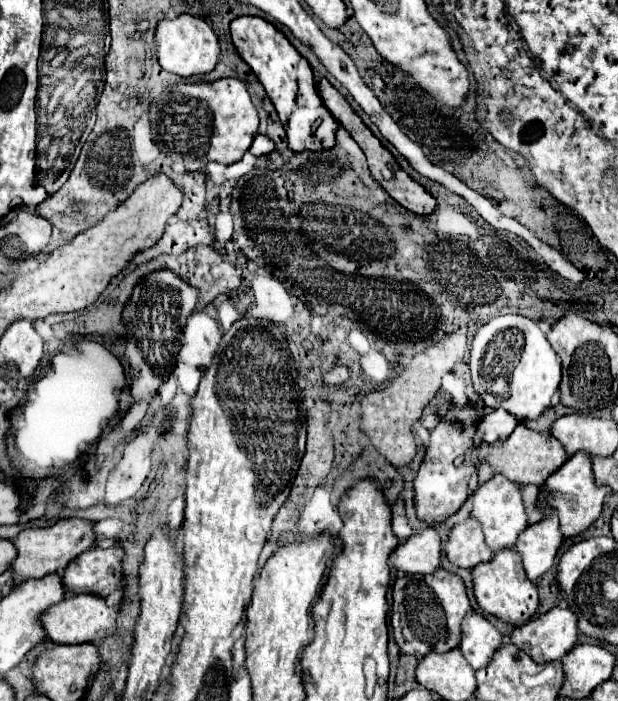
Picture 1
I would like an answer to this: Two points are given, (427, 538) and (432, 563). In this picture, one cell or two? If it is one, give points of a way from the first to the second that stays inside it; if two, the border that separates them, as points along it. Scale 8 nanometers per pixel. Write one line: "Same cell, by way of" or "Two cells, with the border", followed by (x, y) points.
Same cell, by way of (433, 551)

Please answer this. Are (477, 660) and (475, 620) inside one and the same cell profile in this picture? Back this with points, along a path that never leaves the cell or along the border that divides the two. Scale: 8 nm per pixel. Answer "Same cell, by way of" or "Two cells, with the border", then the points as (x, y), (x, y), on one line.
Same cell, by way of (478, 659)

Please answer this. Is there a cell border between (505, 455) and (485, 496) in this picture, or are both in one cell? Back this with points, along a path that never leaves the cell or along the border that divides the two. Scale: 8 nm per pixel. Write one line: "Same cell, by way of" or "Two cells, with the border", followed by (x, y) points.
Two cells, with the border (495, 475), (500, 474), (506, 476), (507, 480), (510, 480), (511, 482), (514, 482), (518, 485), (522, 485)

